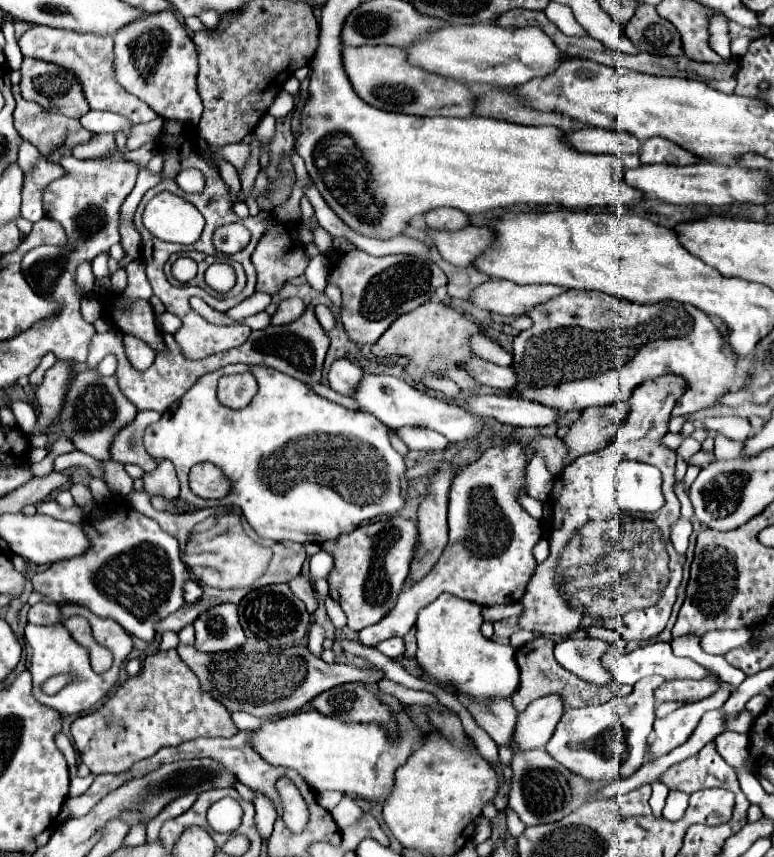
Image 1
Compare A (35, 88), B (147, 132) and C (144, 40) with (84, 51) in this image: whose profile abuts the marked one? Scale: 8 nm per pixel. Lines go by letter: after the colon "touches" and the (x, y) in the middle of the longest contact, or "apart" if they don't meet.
A: touches (66, 68)
B: touches (145, 122)
C: touches (123, 86)

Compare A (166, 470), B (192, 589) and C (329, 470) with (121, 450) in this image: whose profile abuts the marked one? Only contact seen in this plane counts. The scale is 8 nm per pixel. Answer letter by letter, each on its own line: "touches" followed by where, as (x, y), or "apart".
A: touches (152, 469)
B: apart
C: touches (143, 439)

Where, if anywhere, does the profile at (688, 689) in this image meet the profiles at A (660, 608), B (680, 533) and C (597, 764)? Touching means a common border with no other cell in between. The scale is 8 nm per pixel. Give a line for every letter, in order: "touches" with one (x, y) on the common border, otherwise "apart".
A: apart
B: apart
C: touches (654, 689)

